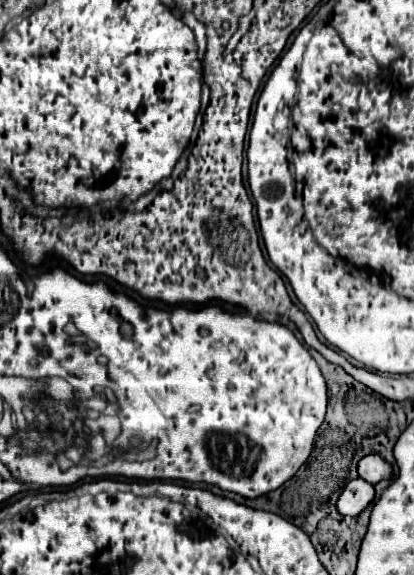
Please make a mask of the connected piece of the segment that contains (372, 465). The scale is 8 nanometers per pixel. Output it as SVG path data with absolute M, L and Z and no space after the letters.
M369 454L359 462L357 472L369 484L377 484L377 482L393 476L393 466L389 462L385 462L379 454Z

